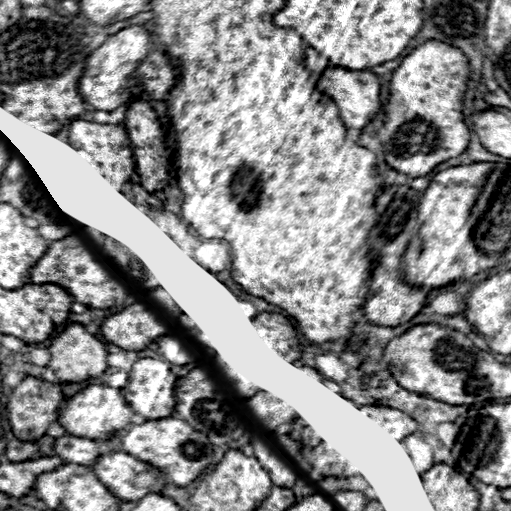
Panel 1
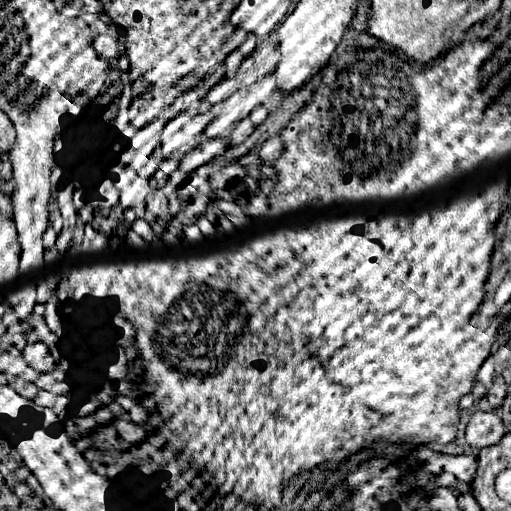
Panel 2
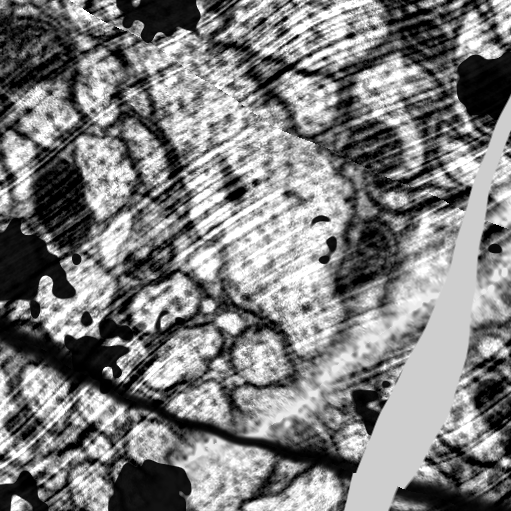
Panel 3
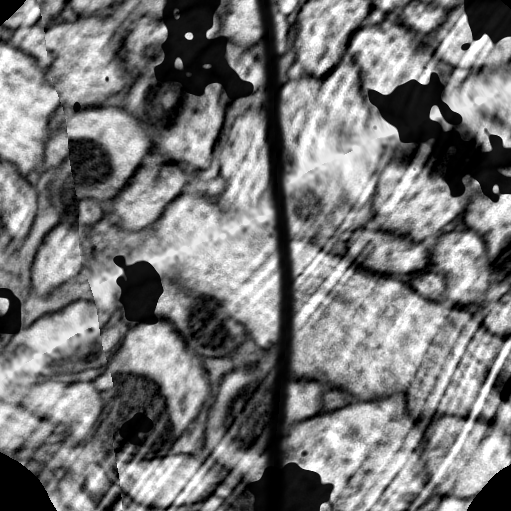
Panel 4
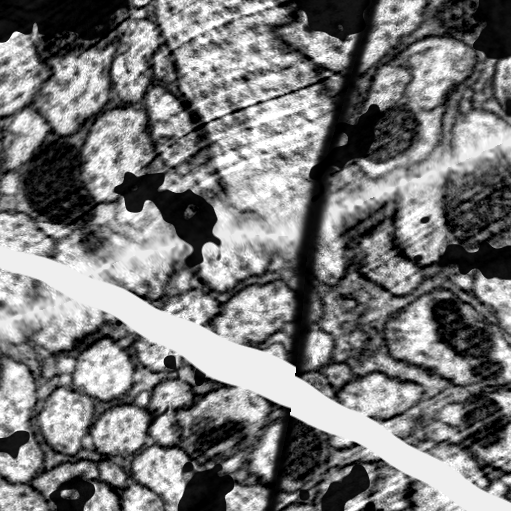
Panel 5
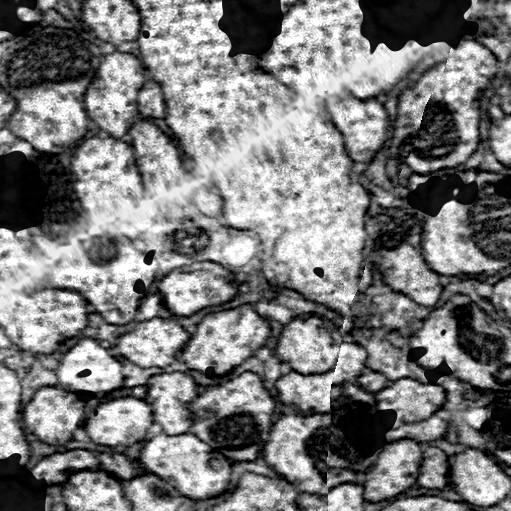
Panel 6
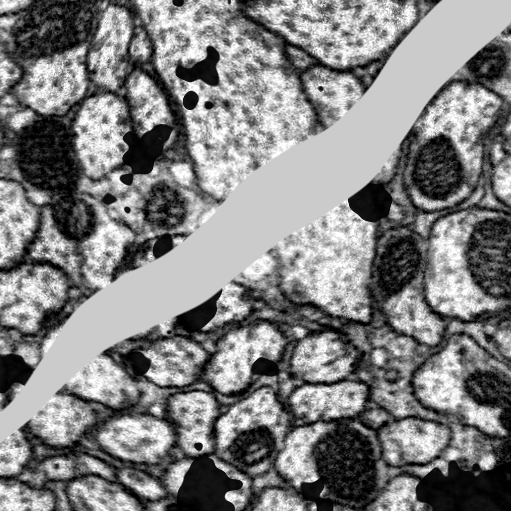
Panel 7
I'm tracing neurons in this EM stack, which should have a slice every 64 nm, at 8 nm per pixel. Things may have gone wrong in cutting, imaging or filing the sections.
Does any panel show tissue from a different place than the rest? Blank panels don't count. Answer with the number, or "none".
2

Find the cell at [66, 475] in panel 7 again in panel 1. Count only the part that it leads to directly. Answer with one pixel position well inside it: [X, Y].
[17, 480]

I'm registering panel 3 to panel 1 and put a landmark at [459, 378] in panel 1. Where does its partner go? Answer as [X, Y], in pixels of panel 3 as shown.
[504, 435]

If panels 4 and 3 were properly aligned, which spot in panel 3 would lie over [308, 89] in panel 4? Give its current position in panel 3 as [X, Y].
[59, 330]

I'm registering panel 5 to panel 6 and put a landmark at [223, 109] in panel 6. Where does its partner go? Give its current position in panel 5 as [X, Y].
[240, 81]

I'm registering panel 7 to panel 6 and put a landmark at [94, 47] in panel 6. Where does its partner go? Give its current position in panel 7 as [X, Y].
[92, 7]

